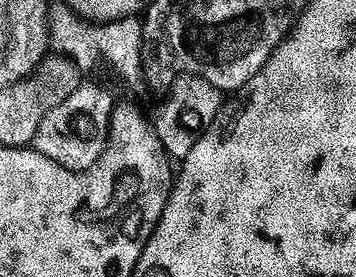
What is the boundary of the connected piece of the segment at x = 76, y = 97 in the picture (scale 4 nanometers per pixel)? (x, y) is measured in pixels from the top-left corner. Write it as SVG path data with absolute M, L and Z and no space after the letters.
M83 82L60 106L52 106L48 114L39 122L32 144L40 154L52 158L52 162L60 162L73 172L82 172L90 168L102 157L107 144L110 143L110 115L116 103L106 88L98 84Z

